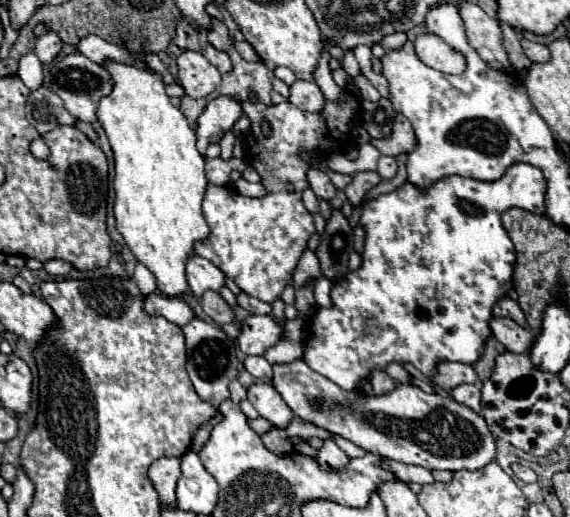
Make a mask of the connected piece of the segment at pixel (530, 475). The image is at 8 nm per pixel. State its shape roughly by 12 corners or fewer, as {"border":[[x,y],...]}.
{"border":[[512,463],[512,471],[524,483],[534,483],[536,473],[522,463]]}

